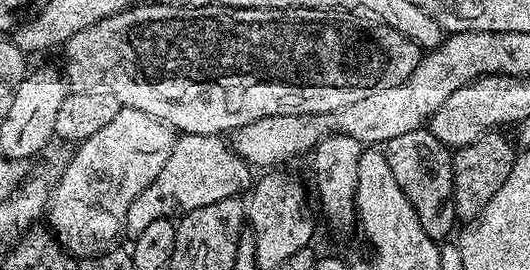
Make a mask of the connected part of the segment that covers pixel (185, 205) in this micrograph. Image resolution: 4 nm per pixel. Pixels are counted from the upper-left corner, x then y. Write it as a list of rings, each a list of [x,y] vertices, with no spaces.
[[[212,133],[181,134],[175,140],[160,175],[156,175],[154,182],[130,205],[125,228],[135,234],[148,227],[152,219],[173,218],[177,213],[190,213],[196,207],[208,207],[208,203],[220,203],[220,199],[238,197],[241,189],[245,190],[251,184],[250,173],[251,166],[247,165],[221,136]]]

